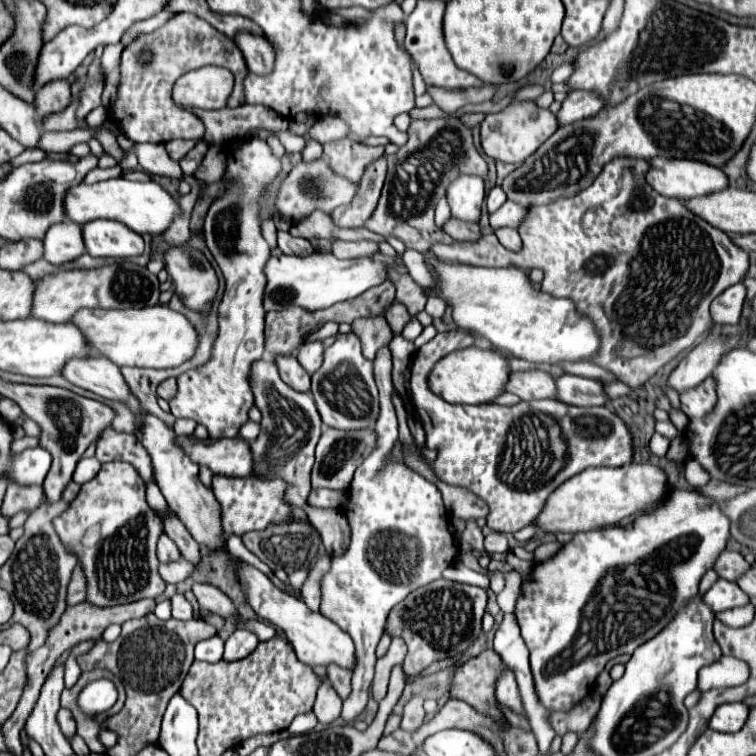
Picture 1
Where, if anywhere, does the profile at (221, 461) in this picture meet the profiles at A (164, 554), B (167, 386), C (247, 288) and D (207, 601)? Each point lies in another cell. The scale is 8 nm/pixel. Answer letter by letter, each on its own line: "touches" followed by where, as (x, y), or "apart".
A: apart
B: apart
C: touches (223, 437)
D: apart

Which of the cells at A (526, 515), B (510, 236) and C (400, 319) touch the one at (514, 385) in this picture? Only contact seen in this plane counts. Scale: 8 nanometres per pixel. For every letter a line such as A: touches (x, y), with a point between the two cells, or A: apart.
A: touches (539, 399)
B: apart
C: apart

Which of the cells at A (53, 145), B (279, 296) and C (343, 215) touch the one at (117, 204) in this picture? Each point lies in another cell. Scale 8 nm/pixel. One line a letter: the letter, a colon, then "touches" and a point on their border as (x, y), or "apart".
A: apart
B: apart
C: apart

